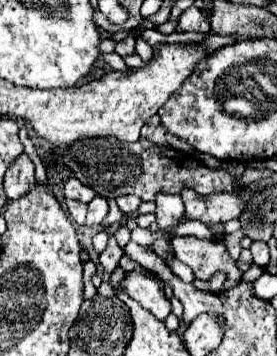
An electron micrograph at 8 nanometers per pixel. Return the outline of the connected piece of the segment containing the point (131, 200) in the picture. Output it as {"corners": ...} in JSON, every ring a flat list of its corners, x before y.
{"corners":[[124,195,124,197,118,197,116,199,116,203,118,203,118,207,124,211,124,213,132,213,132,211,136,211,138,207,140,207,140,197,136,197,136,195]]}

